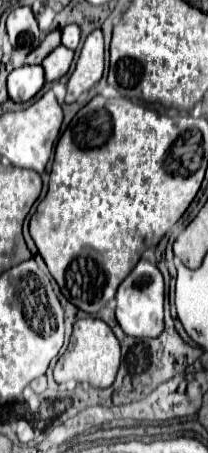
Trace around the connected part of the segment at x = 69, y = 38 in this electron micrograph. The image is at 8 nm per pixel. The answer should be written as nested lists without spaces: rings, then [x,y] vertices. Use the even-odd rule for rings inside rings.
[[[67,25],[63,27],[63,37],[61,37],[61,43],[69,49],[77,49],[79,45],[79,37],[81,37],[81,29],[77,25]]]

